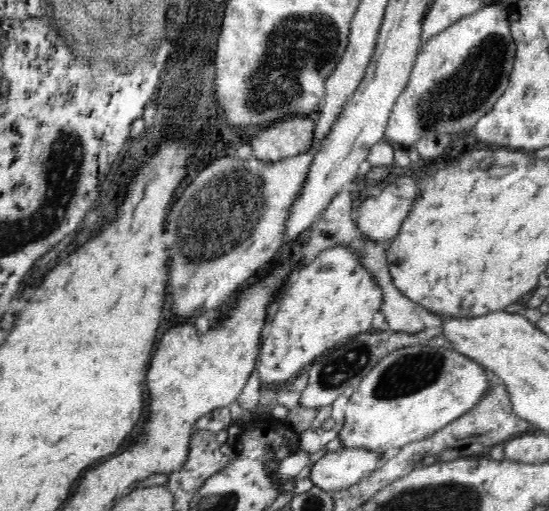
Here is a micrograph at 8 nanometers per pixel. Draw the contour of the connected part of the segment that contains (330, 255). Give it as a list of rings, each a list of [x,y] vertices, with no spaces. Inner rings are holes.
[[[335,245],[322,250],[306,268],[293,273],[290,283],[291,287],[286,290],[273,320],[264,328],[264,342],[256,361],[257,375],[264,388],[281,387],[291,382],[305,366],[322,358],[343,340],[369,332],[373,317],[381,310],[384,300],[383,290],[374,280],[372,273],[361,265],[353,249],[345,245]]]

